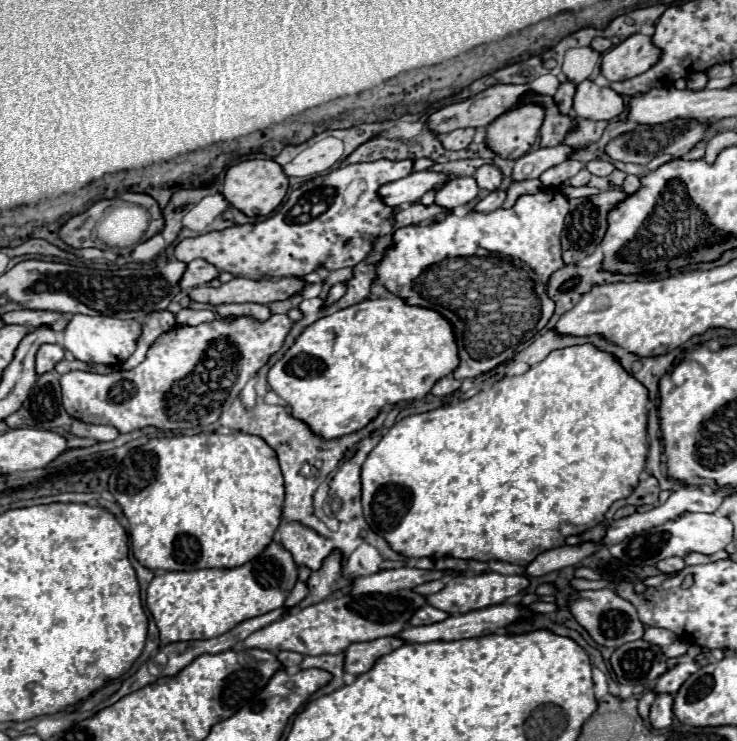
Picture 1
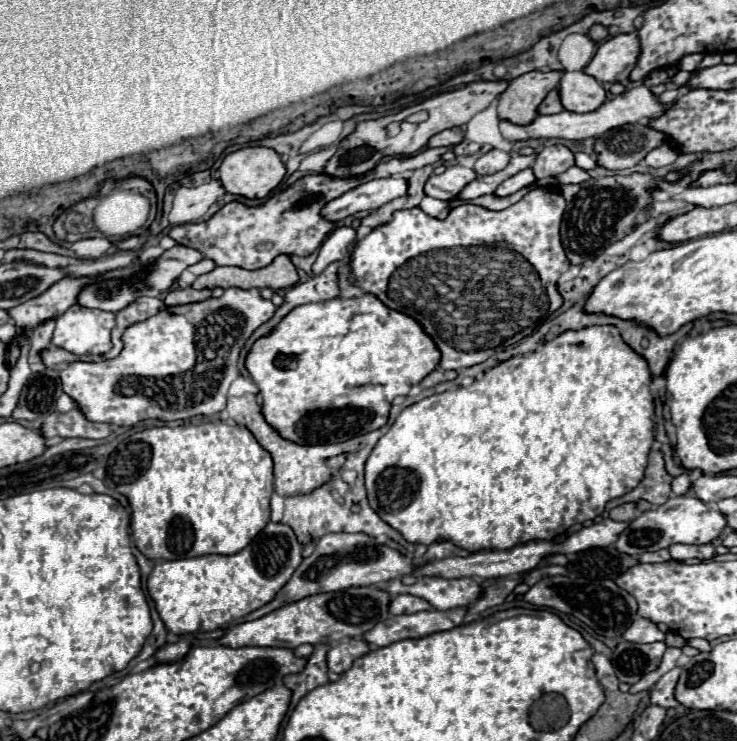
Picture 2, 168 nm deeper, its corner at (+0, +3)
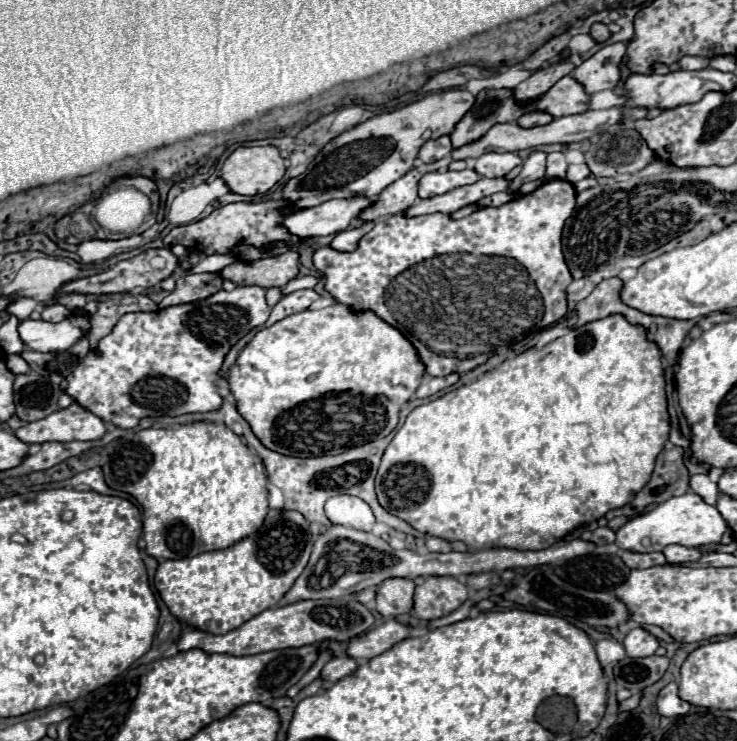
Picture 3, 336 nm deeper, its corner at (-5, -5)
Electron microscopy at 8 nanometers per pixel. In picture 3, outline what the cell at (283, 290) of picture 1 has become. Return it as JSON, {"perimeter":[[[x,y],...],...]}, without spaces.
{"perimeter":[[[289,250],[281,256],[269,256],[255,262],[235,262],[221,270],[223,278],[233,280],[235,284],[255,284],[263,288],[285,286],[289,280],[297,276],[299,268],[299,252]]]}

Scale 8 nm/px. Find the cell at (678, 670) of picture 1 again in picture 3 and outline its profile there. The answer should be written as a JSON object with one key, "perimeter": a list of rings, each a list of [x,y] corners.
{"perimeter":[[[669,682],[669,684],[659,692],[657,710],[659,710],[661,716],[683,716],[683,714],[689,712],[689,708],[691,708],[691,704],[679,698],[679,694],[677,694],[677,684],[675,684],[675,682]]]}

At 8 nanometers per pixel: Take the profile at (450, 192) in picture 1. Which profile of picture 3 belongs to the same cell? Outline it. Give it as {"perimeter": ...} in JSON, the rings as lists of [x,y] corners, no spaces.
{"perimeter":[[[443,170],[443,172],[429,172],[419,180],[419,198],[431,198],[435,194],[445,194],[453,188],[473,184],[479,180],[479,174],[475,170]]]}

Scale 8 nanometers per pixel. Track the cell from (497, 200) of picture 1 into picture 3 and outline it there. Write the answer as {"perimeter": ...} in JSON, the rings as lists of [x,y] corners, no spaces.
{"perimeter":[[[533,150],[529,154],[529,158],[523,162],[523,168],[519,172],[519,176],[511,182],[511,190],[509,194],[513,194],[523,182],[535,182],[535,180],[543,180],[545,178],[545,158],[547,154],[541,150]]]}

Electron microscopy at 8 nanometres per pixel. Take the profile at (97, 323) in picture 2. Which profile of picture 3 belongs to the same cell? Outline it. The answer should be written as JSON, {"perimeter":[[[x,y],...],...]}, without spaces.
{"perimeter":[[[73,312],[57,324],[27,318],[19,322],[17,330],[21,342],[35,352],[63,352],[89,332],[89,320],[83,312]]]}

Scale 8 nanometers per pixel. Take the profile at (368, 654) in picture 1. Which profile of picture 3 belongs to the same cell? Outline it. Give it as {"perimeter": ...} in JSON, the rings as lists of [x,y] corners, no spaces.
{"perimeter":[[[349,656],[333,658],[333,660],[329,660],[329,662],[323,666],[319,678],[321,678],[323,682],[335,684],[335,682],[341,680],[343,676],[349,676],[351,672],[355,672],[355,668],[357,668],[357,664],[355,664],[355,660],[349,658]]]}

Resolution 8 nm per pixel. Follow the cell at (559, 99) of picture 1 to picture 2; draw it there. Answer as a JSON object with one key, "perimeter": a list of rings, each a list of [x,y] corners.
{"perimeter":[[[554,88],[546,98],[544,102],[540,104],[540,114],[558,114],[562,112],[562,102],[560,102],[560,96],[558,96],[558,88]]]}

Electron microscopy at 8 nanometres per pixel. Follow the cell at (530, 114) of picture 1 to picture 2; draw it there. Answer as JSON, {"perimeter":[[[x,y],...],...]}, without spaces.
{"perimeter":[[[528,72],[516,80],[510,82],[510,86],[506,88],[506,92],[502,92],[500,100],[498,100],[498,118],[500,120],[510,120],[512,124],[530,124],[534,122],[534,118],[538,116],[538,106],[542,104],[542,100],[548,96],[548,92],[552,88],[558,86],[562,72]]]}

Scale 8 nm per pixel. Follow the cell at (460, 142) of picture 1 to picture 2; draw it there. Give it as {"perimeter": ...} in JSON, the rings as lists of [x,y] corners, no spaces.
{"perimeter":[[[458,126],[458,128],[450,128],[450,130],[442,130],[438,134],[434,134],[428,142],[430,148],[440,148],[440,146],[456,146],[464,140],[464,132],[466,128],[464,126]]]}

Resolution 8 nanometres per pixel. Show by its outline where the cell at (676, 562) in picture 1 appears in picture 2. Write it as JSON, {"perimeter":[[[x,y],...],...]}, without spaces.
{"perimeter":[[[658,550],[658,552],[646,552],[640,556],[640,562],[650,562],[650,564],[660,564],[670,560],[670,552],[668,550]]]}

